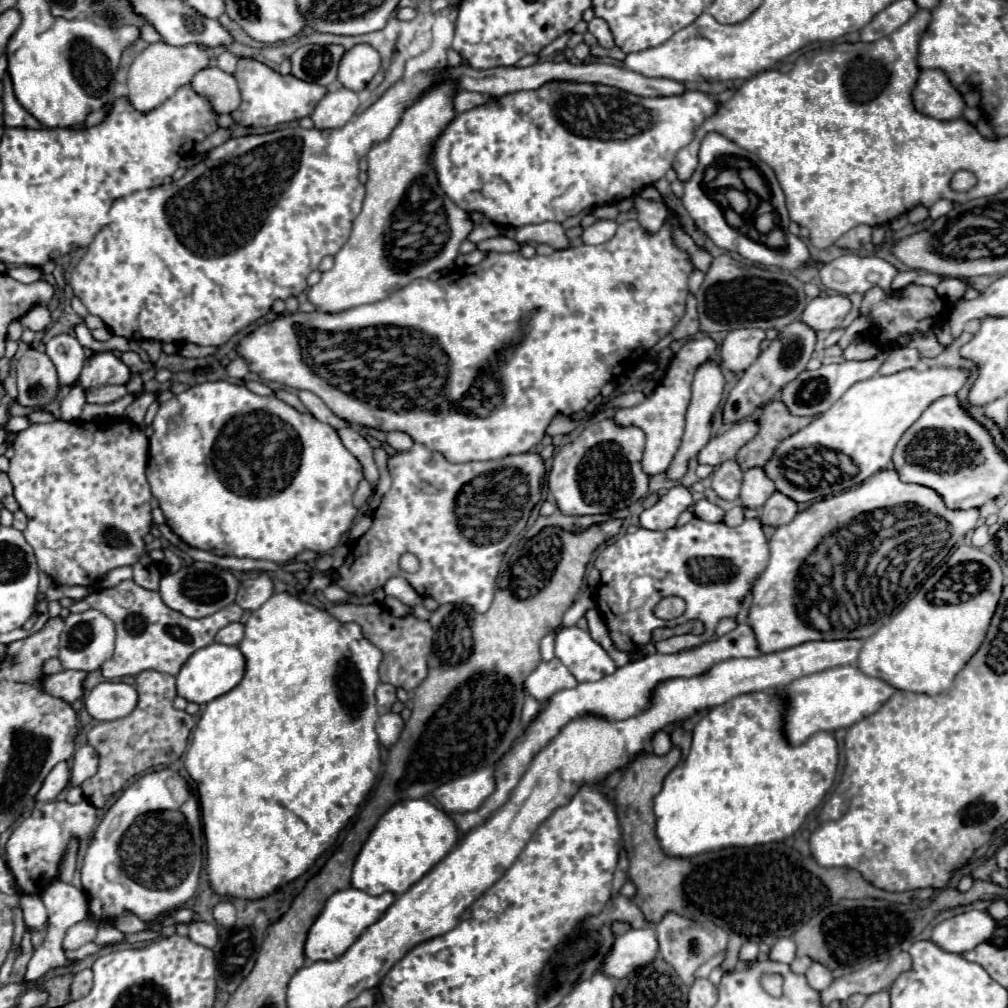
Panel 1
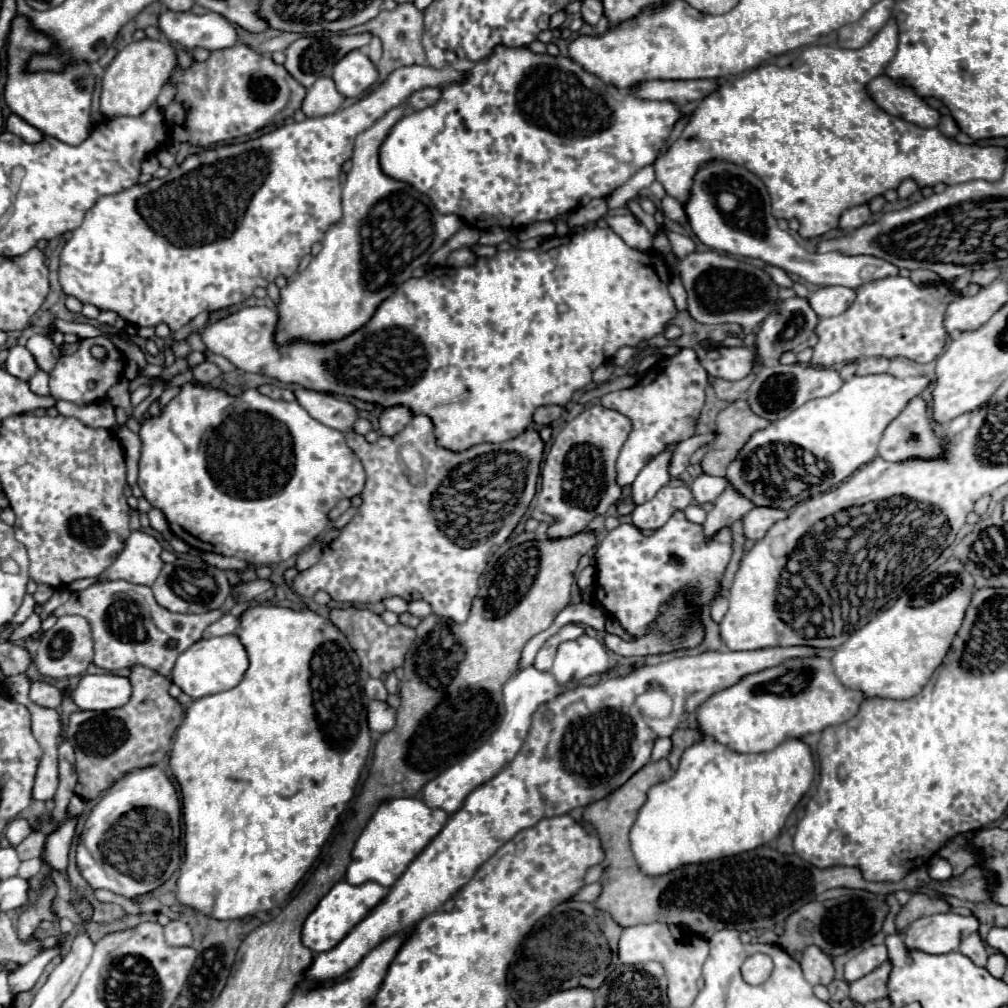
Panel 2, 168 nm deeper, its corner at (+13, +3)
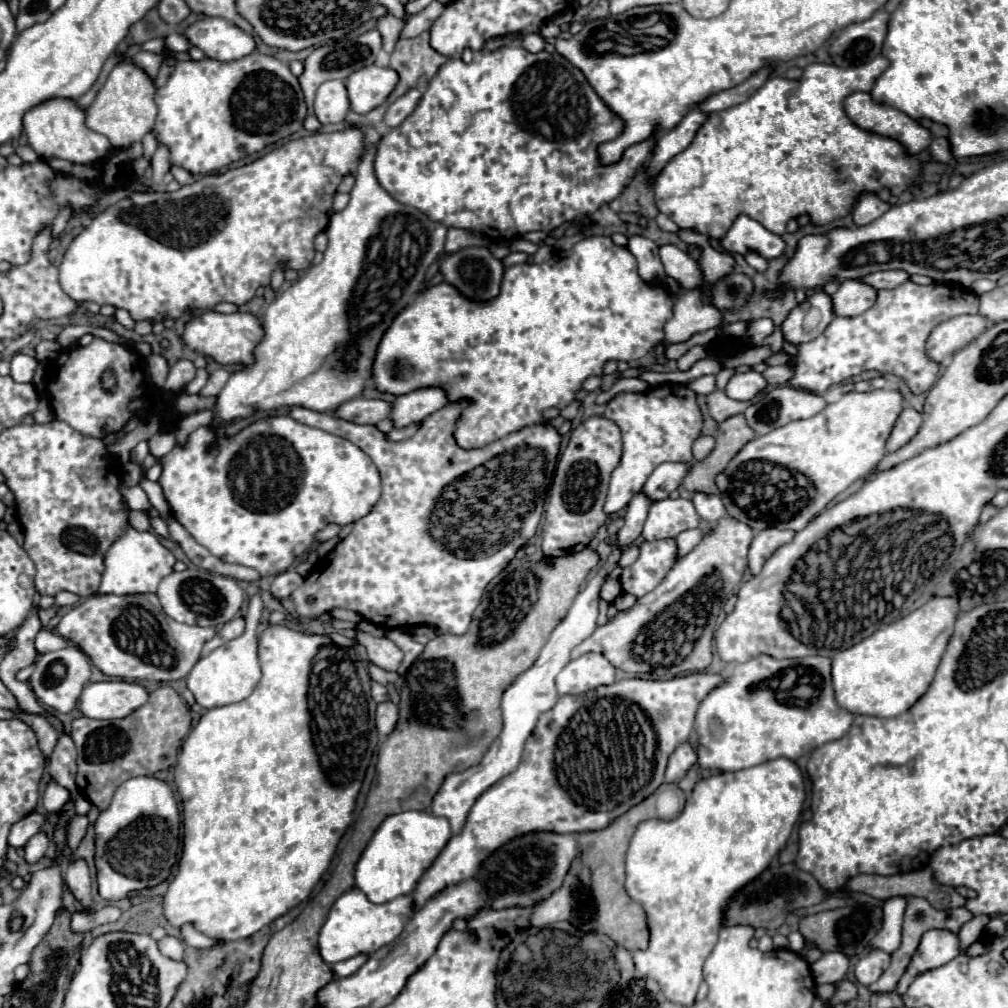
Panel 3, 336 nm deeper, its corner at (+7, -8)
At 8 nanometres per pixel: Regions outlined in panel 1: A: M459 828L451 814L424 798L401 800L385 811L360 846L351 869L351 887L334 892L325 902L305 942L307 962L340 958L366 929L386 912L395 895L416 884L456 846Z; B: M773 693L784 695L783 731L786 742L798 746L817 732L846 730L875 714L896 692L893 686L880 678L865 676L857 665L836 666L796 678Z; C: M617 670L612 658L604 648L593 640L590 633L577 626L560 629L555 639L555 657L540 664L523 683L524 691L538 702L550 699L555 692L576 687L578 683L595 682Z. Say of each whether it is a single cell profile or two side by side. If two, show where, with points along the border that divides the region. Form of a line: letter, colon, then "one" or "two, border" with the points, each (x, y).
A: two, border (351, 887), (361, 889), (372, 895), (378, 895), (385, 890), (391, 890), (395, 894)
B: one
C: two, border (555, 657), (567, 669), (579, 682)

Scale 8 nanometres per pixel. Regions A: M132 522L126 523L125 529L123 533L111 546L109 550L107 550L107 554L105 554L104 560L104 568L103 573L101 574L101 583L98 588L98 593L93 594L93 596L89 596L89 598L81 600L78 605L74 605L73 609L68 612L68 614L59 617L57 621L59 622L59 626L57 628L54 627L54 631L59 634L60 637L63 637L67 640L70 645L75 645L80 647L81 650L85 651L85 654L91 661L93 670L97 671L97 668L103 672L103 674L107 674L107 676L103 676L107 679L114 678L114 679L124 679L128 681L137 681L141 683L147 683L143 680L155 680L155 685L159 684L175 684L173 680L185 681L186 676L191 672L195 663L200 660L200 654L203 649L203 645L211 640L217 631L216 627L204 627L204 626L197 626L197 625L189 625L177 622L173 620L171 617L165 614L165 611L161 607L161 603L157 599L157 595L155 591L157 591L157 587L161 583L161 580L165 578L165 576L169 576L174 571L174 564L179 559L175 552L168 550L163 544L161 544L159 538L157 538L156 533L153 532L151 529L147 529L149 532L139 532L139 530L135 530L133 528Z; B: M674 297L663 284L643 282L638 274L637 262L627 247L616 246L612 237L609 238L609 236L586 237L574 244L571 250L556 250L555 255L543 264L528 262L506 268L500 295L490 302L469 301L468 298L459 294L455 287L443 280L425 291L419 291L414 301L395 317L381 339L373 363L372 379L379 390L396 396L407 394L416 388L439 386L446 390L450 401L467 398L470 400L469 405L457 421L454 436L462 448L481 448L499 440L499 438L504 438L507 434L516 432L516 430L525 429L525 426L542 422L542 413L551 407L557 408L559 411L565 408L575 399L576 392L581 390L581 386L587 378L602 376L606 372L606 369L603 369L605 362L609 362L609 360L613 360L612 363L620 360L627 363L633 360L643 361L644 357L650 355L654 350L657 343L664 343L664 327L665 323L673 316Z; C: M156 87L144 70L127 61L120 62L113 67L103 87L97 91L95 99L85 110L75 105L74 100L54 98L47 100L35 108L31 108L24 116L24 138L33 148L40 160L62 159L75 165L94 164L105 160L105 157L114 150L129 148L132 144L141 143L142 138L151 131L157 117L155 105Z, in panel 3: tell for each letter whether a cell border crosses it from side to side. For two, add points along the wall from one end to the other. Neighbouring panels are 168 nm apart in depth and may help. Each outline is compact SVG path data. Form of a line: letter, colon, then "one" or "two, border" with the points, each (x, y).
A: two, border (98, 593), (126, 594), (154, 593)
B: one
C: two, border (85, 110), (84, 123), (90, 129), (102, 133), (113, 148)

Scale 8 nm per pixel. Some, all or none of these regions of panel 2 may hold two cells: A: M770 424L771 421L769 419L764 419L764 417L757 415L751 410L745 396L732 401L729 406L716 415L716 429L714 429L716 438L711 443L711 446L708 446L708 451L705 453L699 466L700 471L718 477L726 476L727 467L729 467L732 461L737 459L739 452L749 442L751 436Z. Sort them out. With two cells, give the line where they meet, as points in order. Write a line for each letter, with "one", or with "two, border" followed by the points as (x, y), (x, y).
A: one

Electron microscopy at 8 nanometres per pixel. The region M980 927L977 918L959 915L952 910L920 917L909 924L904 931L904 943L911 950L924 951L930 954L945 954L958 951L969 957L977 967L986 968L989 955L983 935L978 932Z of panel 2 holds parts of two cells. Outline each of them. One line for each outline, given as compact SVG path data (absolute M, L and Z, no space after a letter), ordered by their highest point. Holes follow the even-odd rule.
M952 910L920 917L904 931L904 943L911 950L930 954L958 951L959 944L967 936L978 932L977 918L959 915Z
M975 932L963 939L959 944L958 953L969 957L977 967L986 968L989 955L987 954L986 943L983 935Z

